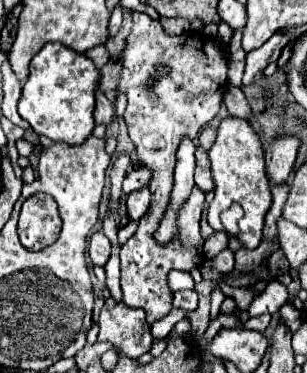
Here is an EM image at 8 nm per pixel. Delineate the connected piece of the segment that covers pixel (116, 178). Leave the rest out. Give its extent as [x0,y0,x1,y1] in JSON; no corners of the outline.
[110,154,130,212]

